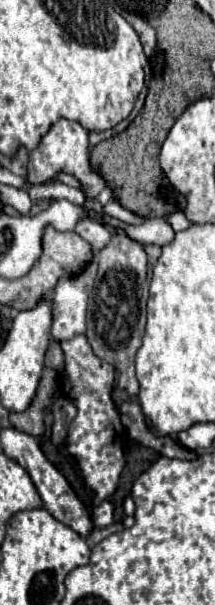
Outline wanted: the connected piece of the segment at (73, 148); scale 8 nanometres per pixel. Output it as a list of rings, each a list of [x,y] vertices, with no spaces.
[[[60,119],[58,123],[54,123],[50,127],[50,131],[42,137],[42,141],[38,143],[36,149],[30,151],[28,155],[28,175],[26,179],[30,183],[46,183],[50,179],[54,179],[60,173],[68,173],[72,175],[80,185],[82,191],[88,199],[96,199],[98,193],[106,187],[106,179],[102,179],[102,175],[98,175],[92,167],[90,167],[90,143],[88,143],[88,131],[76,123],[76,121],[68,121],[68,119]]]

